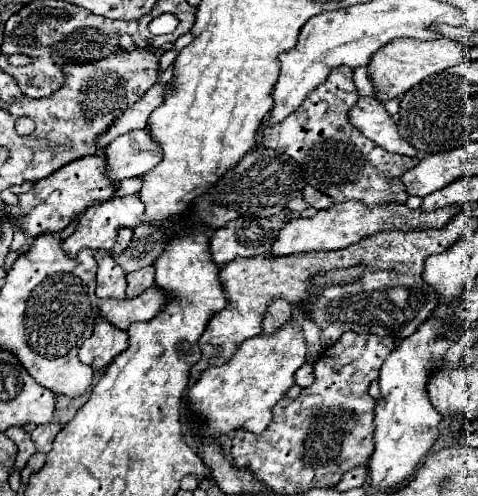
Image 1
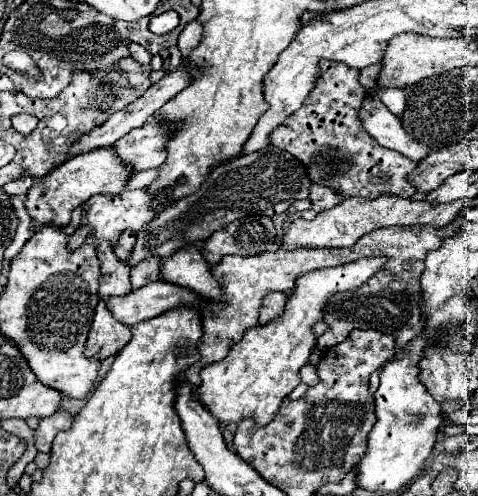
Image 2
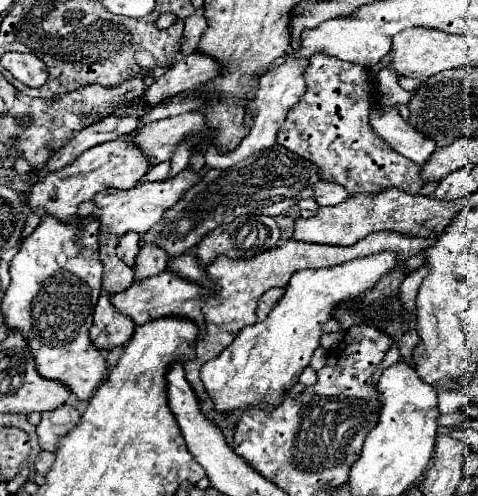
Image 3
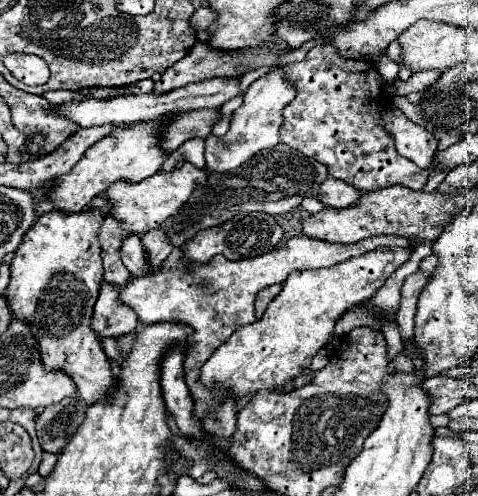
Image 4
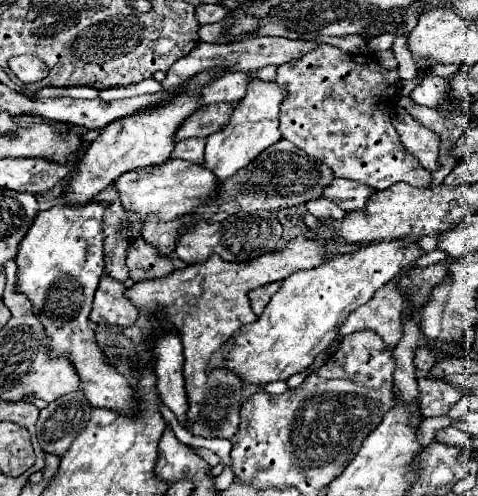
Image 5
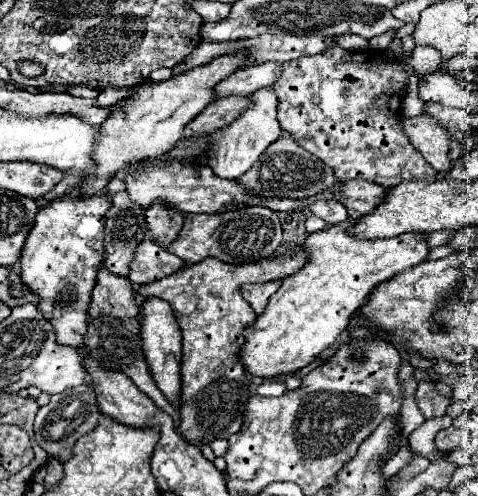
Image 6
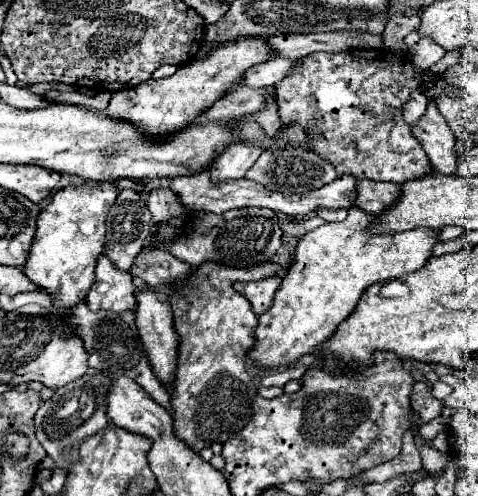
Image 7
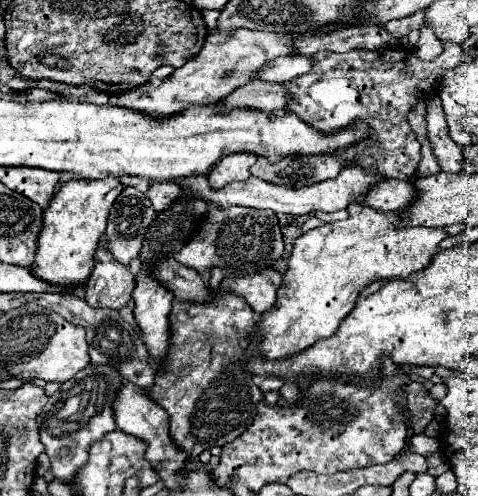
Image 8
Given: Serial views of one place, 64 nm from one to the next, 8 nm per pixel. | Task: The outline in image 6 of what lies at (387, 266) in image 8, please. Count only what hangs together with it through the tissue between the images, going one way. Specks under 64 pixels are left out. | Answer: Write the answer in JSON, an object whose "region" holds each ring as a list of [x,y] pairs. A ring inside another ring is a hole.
{"region":[[[346,220],[342,224],[334,224],[326,230],[308,234],[304,250],[310,252],[310,262],[304,268],[300,268],[298,272],[294,272],[292,276],[286,276],[282,280],[282,286],[278,288],[276,294],[272,294],[266,310],[250,326],[252,334],[248,334],[248,328],[242,332],[244,344],[238,352],[238,356],[240,356],[240,362],[244,364],[244,368],[252,376],[258,376],[258,378],[276,376],[278,378],[278,376],[286,376],[286,374],[298,372],[304,366],[308,366],[324,348],[328,348],[346,330],[352,314],[358,312],[366,304],[368,296],[372,294],[372,290],[378,284],[394,278],[396,274],[400,274],[406,268],[420,264],[428,256],[428,244],[426,244],[424,234],[414,232],[414,234],[400,234],[396,238],[364,242],[346,232],[352,224],[354,224],[354,220]]]}

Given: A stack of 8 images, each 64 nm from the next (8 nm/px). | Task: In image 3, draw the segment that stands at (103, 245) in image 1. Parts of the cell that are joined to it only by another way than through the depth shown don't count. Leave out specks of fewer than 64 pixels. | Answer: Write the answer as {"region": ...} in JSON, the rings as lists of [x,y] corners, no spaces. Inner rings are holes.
{"region":[[[184,170],[172,180],[164,182],[146,182],[146,184],[136,184],[134,188],[128,188],[124,192],[98,192],[92,202],[98,208],[98,212],[90,214],[90,218],[96,218],[100,222],[100,232],[122,236],[126,232],[146,232],[154,224],[158,224],[160,216],[188,192],[190,186],[194,186],[200,180],[200,174],[194,170]]]}

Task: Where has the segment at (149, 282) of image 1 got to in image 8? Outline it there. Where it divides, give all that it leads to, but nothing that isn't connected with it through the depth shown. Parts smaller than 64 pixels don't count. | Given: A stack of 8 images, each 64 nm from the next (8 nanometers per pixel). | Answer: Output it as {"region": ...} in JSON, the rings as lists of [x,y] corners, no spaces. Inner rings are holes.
{"region":[[[152,182],[152,186],[150,186],[146,196],[150,198],[156,214],[160,214],[160,212],[168,210],[182,196],[182,192],[174,182],[160,182],[160,184]]]}

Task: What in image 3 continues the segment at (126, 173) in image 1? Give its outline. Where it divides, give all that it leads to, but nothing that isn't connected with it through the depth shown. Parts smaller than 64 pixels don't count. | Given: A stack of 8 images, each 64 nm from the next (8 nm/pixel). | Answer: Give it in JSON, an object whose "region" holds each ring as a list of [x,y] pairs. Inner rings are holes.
{"region":[[[188,112],[142,124],[130,134],[130,140],[148,158],[150,164],[160,164],[172,158],[174,146],[180,140],[200,130],[204,130],[204,116],[200,112]]]}

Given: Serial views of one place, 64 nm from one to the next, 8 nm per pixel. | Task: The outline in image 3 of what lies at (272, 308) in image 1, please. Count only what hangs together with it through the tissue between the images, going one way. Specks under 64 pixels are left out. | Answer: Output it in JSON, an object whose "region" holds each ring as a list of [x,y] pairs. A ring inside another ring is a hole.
{"region":[[[272,288],[268,290],[262,298],[260,298],[260,304],[258,304],[258,320],[264,320],[268,316],[268,312],[276,306],[276,302],[282,298],[286,290],[284,288]]]}

